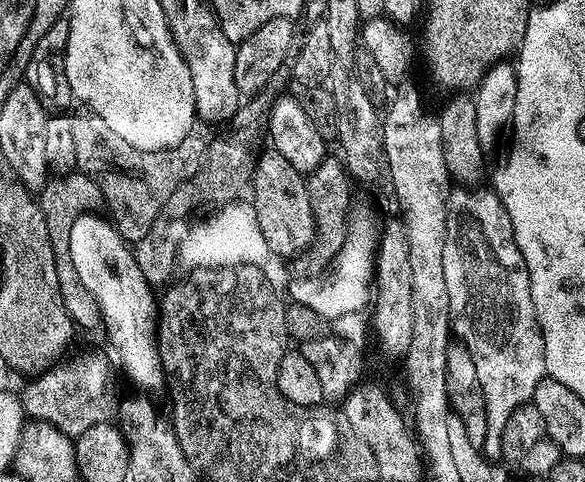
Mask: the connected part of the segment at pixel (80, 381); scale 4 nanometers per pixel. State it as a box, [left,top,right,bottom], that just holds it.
[18,354,112,436]

